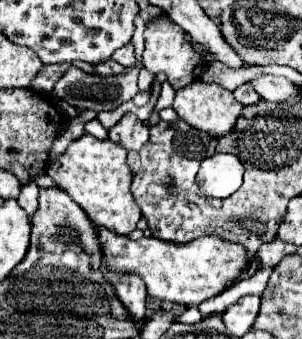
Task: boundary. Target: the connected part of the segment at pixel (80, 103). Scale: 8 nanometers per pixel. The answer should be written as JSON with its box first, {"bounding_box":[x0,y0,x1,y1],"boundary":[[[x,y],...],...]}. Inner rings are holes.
{"bounding_box":[54,17,146,111],"boundary":[[[142,17],[136,19],[136,31],[134,31],[134,37],[132,41],[138,41],[138,47],[136,47],[136,63],[132,69],[128,69],[126,73],[122,75],[114,75],[114,77],[100,77],[100,75],[90,75],[90,73],[84,73],[82,69],[76,69],[76,67],[70,67],[54,85],[54,99],[56,101],[66,101],[66,103],[72,103],[76,109],[92,109],[92,111],[112,111],[116,109],[118,105],[130,101],[140,89],[138,89],[138,73],[142,69],[142,51],[144,51],[144,27],[146,27],[146,21]]]}

